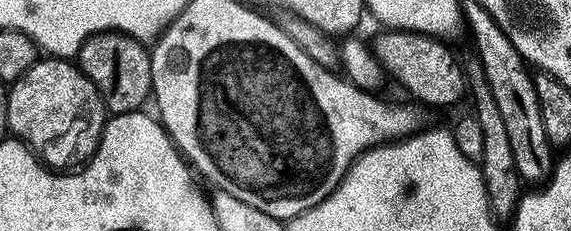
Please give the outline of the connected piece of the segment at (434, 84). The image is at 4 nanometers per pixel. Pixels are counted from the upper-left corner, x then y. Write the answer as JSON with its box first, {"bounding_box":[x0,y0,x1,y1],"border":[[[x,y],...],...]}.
{"bounding_box":[371,29,466,106],"border":[[[389,29],[380,32],[376,39],[371,39],[372,55],[379,60],[385,73],[405,86],[417,103],[425,102],[428,106],[452,106],[460,97],[464,98],[466,89],[463,72],[458,58],[452,55],[447,41],[432,38],[429,34],[413,34],[411,30]]]}

